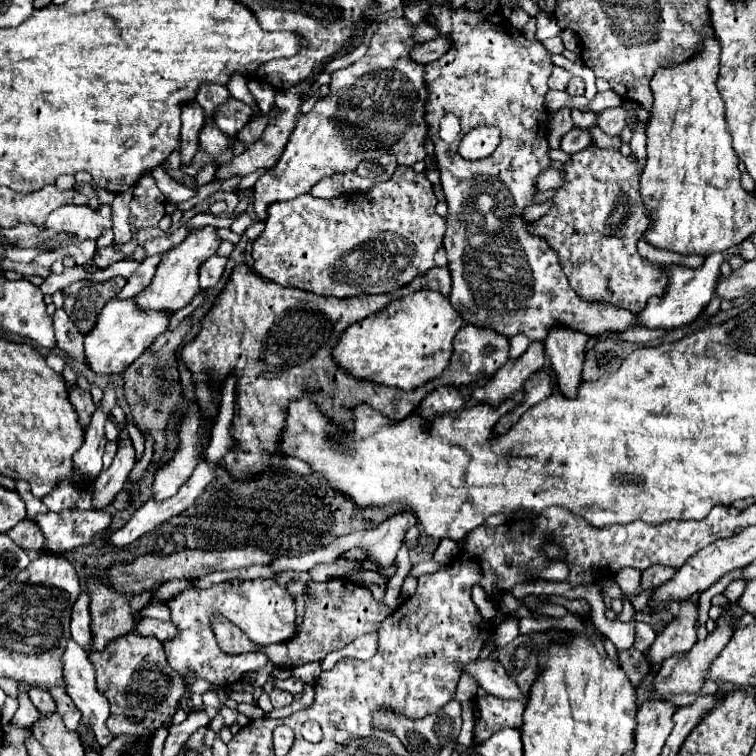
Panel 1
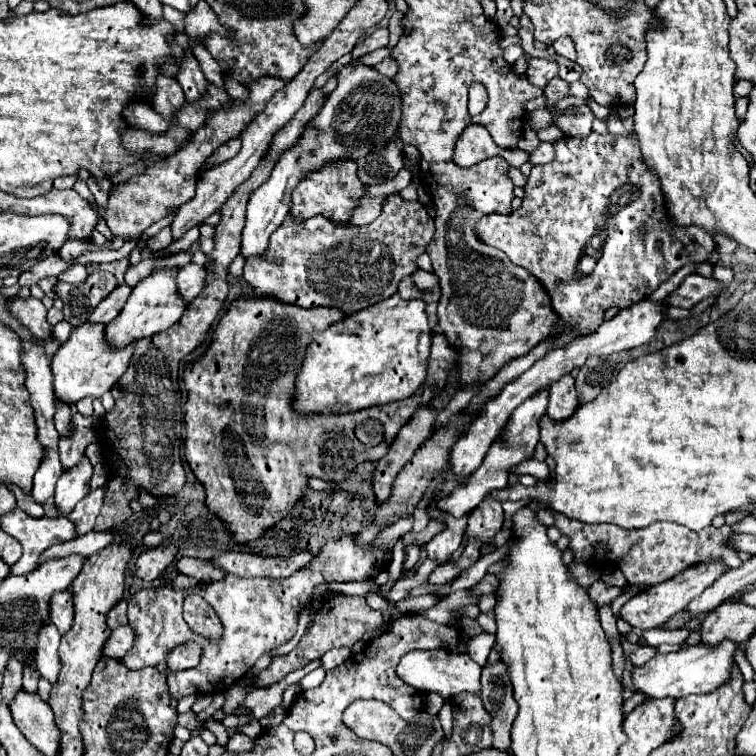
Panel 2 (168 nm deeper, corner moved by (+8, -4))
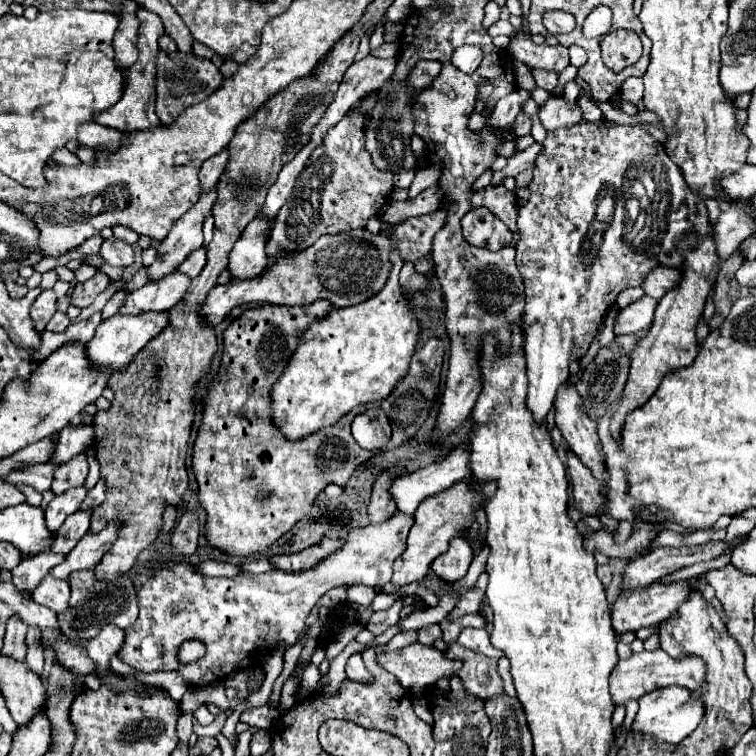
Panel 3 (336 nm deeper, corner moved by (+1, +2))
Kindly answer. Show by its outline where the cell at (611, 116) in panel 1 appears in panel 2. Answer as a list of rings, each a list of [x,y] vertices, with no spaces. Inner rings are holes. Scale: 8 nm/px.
[[[579,106],[577,112],[571,116],[555,114],[553,118],[555,126],[559,126],[565,134],[571,134],[571,136],[589,136],[593,120],[595,120],[595,114],[591,112],[589,106]]]

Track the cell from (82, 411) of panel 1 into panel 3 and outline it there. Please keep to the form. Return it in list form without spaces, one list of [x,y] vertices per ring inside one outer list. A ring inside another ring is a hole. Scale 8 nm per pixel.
[[[78,454],[78,456],[74,456],[68,464],[60,466],[60,468],[54,472],[52,492],[54,492],[54,494],[62,494],[62,492],[66,492],[68,488],[82,486],[84,480],[86,480],[86,476],[88,476],[86,456],[84,456],[84,454]]]

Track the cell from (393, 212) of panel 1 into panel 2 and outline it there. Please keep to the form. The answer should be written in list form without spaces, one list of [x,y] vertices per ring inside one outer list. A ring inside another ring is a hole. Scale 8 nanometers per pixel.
[[[389,194],[383,202],[381,216],[367,226],[339,226],[335,222],[329,222],[329,218],[325,216],[297,220],[289,212],[285,224],[281,224],[273,232],[267,252],[263,252],[261,256],[249,256],[245,260],[243,278],[253,286],[257,296],[275,296],[281,302],[299,304],[303,308],[329,306],[353,314],[397,294],[399,282],[419,268],[417,258],[425,252],[433,234],[435,224],[429,218],[427,210],[417,200],[403,200],[401,194]]]

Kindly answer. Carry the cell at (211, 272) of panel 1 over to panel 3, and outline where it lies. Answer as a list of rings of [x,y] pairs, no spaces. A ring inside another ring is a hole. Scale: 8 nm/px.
[[[172,272],[158,282],[150,282],[134,292],[130,292],[120,306],[120,314],[134,316],[144,312],[166,312],[170,310],[190,286],[190,278],[180,272]]]

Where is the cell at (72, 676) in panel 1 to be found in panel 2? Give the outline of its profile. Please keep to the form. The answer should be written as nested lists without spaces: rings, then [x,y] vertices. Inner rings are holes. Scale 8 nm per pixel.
[[[45,624],[39,632],[39,642],[37,642],[37,658],[35,666],[41,672],[43,678],[47,678],[51,684],[57,684],[57,676],[61,672],[61,658],[59,658],[59,642],[61,634],[53,624]]]

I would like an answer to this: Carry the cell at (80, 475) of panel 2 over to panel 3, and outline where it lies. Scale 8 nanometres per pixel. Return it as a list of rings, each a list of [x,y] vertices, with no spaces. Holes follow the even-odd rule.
[[[78,486],[78,488],[66,490],[60,496],[54,496],[54,500],[44,510],[44,518],[48,522],[48,530],[58,530],[64,524],[64,520],[80,508],[86,492],[88,490],[84,486]]]

